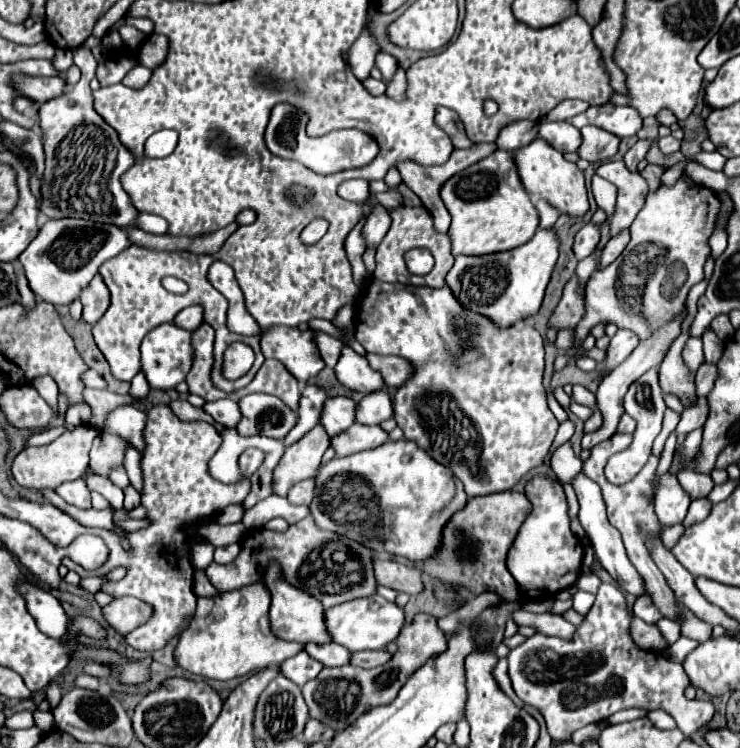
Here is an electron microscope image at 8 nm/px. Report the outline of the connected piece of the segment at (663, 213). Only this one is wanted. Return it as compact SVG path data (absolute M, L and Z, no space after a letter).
M681 175L675 185L671 185L671 187L659 185L655 191L651 191L647 195L643 209L637 213L635 221L629 227L631 241L625 247L625 253L621 253L609 267L603 267L591 275L587 289L585 289L587 315L583 315L583 321L579 321L579 325L575 327L573 347L555 359L555 371L563 369L567 365L567 361L573 357L573 351L577 351L577 345L581 345L581 341L587 337L589 329L593 325L597 325L599 321L615 323L617 327L635 331L639 335L639 339L647 339L659 325L663 325L665 321L669 321L673 315L677 315L683 309L689 289L697 281L703 279L703 265L709 259L707 241L715 233L715 227L717 227L717 221L721 215L721 207L723 207L721 199L715 191L711 191L699 183L689 185L689 181L691 179L687 175Z

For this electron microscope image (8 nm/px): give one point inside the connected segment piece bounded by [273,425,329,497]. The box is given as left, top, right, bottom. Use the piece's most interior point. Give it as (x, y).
(301, 460)

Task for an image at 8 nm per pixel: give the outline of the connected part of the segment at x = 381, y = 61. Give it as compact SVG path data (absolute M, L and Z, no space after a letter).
M379 53L375 59L375 67L383 73L383 81L389 81L397 69L397 61L389 53Z

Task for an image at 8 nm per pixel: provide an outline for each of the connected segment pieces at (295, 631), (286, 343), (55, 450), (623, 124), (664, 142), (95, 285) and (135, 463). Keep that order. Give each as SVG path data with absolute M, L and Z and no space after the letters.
M271 565L267 569L267 575L265 575L265 581L267 581L267 589L271 589L271 607L269 607L269 625L271 625L271 631L283 639L283 641L297 641L297 643L329 643L329 635L325 631L325 623L323 623L323 607L321 603L303 593L301 589L295 589L293 585L285 583L281 577L279 577L279 567L277 565Z
M281 325L271 327L267 333L263 333L261 349L265 357L281 361L299 383L315 377L325 367L325 361L315 345L313 329L301 331Z
M81 423L81 425L75 425L73 431L65 431L63 435L59 435L59 439L51 441L49 445L31 447L27 453L19 453L11 467L13 479L21 487L29 487L29 489L43 489L43 487L55 489L65 481L79 479L89 465L89 449L97 435L99 435L99 429L87 423Z
M605 103L599 107L589 107L587 111L575 115L571 123L581 129L585 125L597 125L617 137L631 137L637 135L641 129L641 117L637 109L631 107L619 107L613 103Z
M667 135L667 137L661 137L657 145L659 145L659 149L661 149L663 153L673 153L673 151L679 151L681 141L677 141L673 135Z
M95 275L91 285L85 289L85 295L81 295L81 303L83 303L83 319L91 325L95 325L103 313L107 311L109 305L109 289L103 281L101 275Z
M127 443L127 449L125 449L125 459L123 459L123 467L129 475L129 481L135 489L141 491L141 485L143 485L143 479L141 479L141 469L139 469L139 453L135 453L137 449Z

